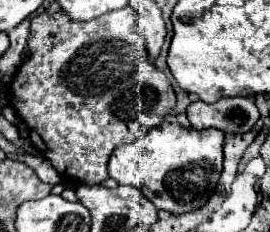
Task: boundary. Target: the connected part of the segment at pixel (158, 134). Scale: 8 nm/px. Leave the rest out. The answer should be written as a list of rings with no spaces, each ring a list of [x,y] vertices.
[[[164,121],[134,143],[116,147],[108,161],[108,173],[120,185],[140,189],[158,209],[170,213],[196,211],[206,205],[216,189],[222,171],[222,143],[224,133],[220,129],[196,131],[180,127],[176,121]]]

